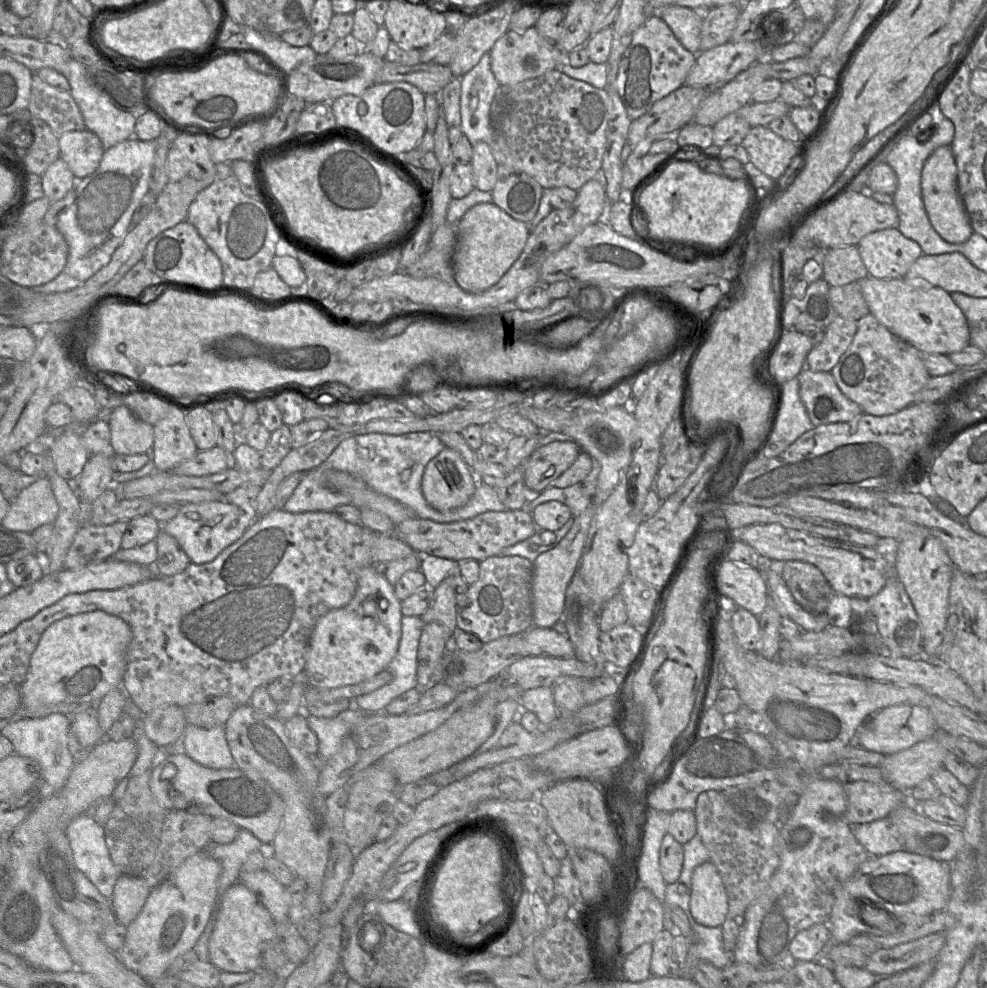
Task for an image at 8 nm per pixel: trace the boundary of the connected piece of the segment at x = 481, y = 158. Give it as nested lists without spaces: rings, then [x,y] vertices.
[[[477,142],[473,146],[470,164],[473,171],[474,188],[483,192],[492,192],[497,182],[498,164],[487,143]]]

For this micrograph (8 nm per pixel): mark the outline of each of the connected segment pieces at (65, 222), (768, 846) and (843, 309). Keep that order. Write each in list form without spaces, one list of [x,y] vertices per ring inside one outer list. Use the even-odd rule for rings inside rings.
[[[132,137],[105,150],[94,173],[83,179],[74,177],[75,200],[60,215],[55,225],[68,246],[67,262],[62,272],[79,282],[84,282],[110,262],[112,254],[131,228],[131,218],[135,209],[149,191],[155,149],[156,140],[146,142]]]
[[[715,790],[699,794],[694,813],[697,834],[708,850],[710,860],[716,866],[726,888],[728,913],[721,929],[725,951],[733,959],[746,910],[763,892],[778,868],[780,826],[772,822],[762,822],[755,826],[745,824],[725,798]]]
[[[858,281],[830,287],[829,297],[837,315],[844,318],[857,321],[870,313]]]

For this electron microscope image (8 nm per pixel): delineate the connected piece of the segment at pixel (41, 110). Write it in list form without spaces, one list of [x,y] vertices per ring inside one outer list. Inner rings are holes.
[[[33,74],[27,110],[43,120],[57,138],[63,134],[83,130],[84,119],[69,92],[60,92]]]

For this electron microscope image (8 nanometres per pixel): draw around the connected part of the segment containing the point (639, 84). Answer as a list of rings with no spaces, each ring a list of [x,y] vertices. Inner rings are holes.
[[[658,16],[649,17],[634,33],[618,67],[616,86],[629,118],[634,121],[645,115],[662,98],[684,85],[695,65],[697,54],[686,50],[676,39],[669,26]]]

